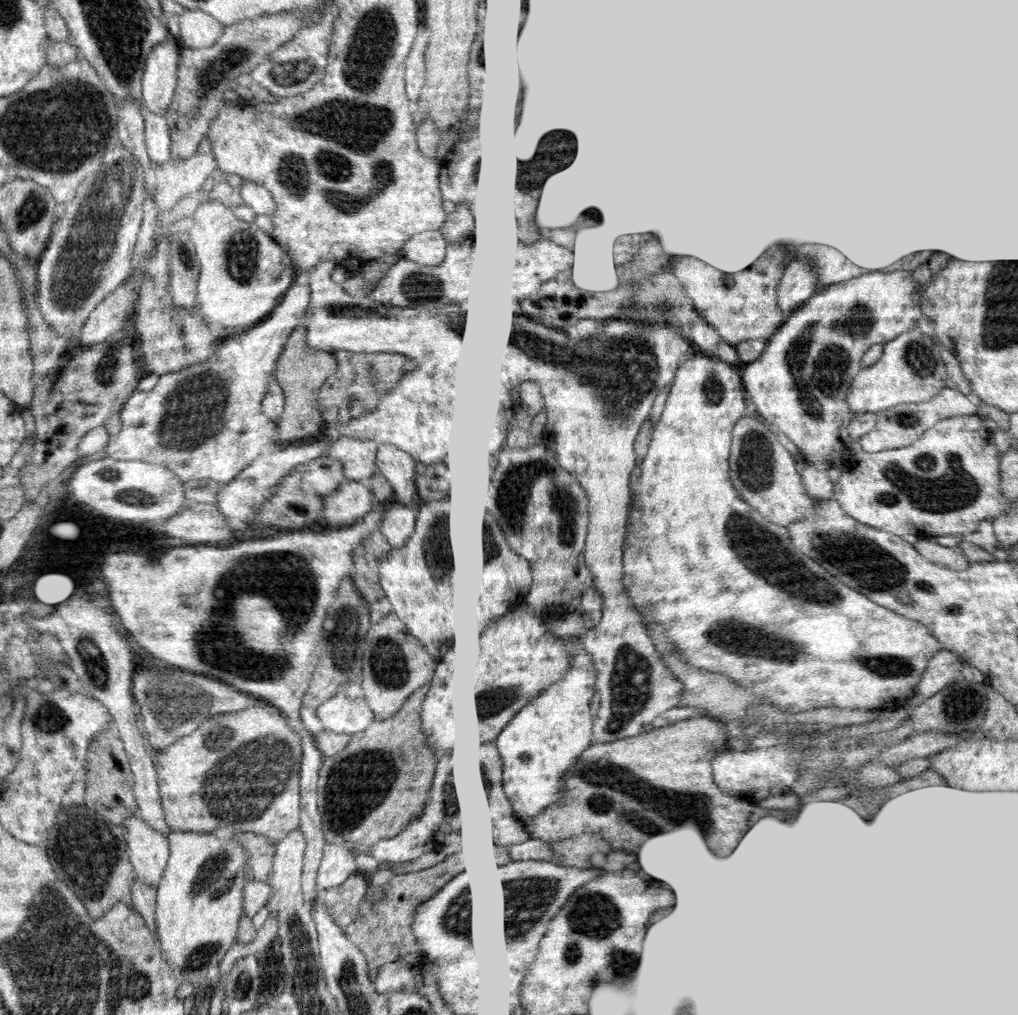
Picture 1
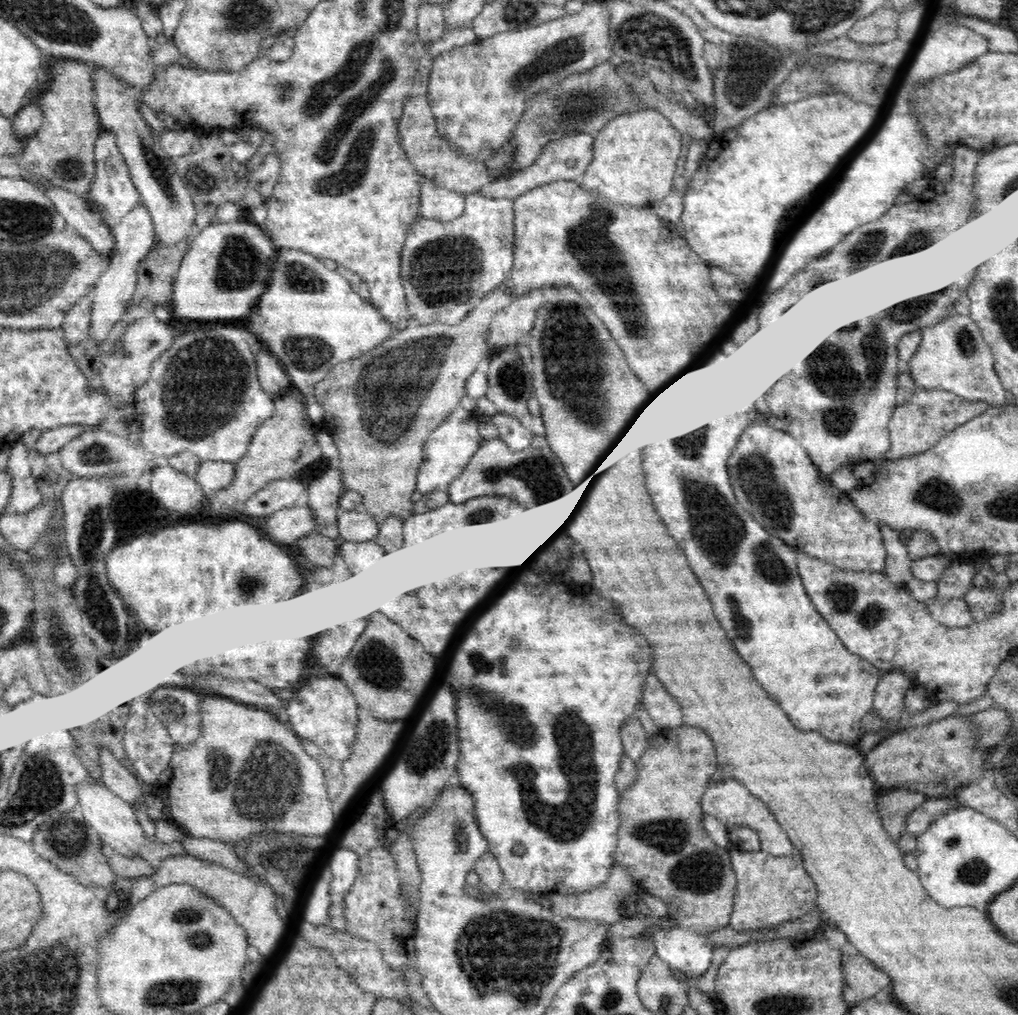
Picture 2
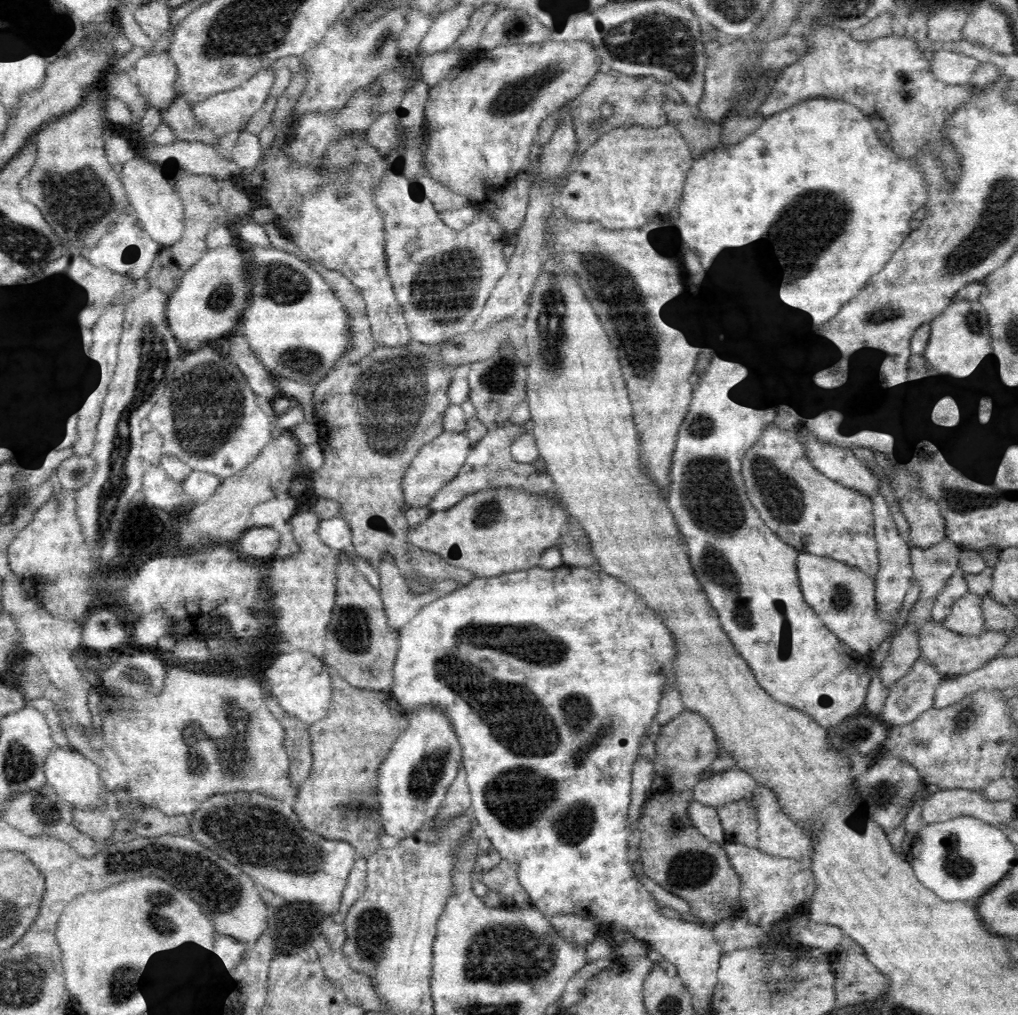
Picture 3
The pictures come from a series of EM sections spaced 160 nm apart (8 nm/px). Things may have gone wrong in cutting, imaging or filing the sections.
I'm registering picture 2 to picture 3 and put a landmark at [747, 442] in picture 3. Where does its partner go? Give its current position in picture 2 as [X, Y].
[742, 452]

